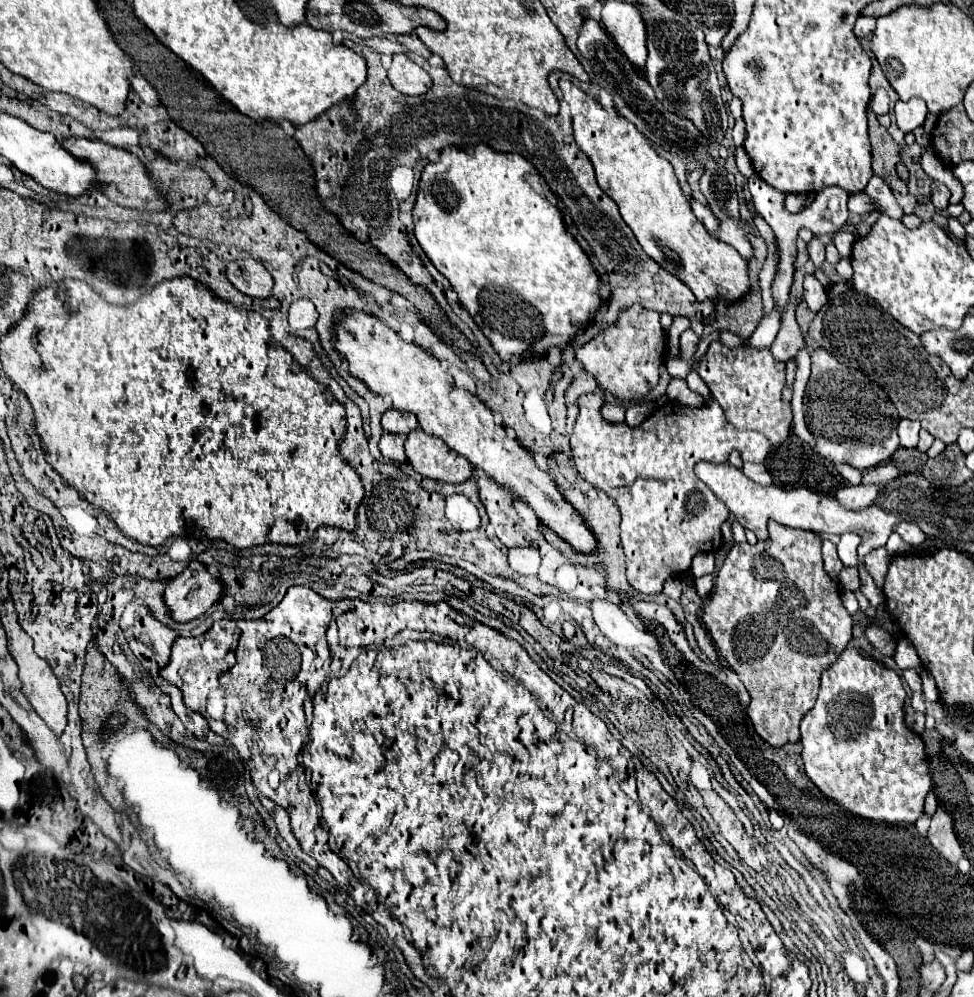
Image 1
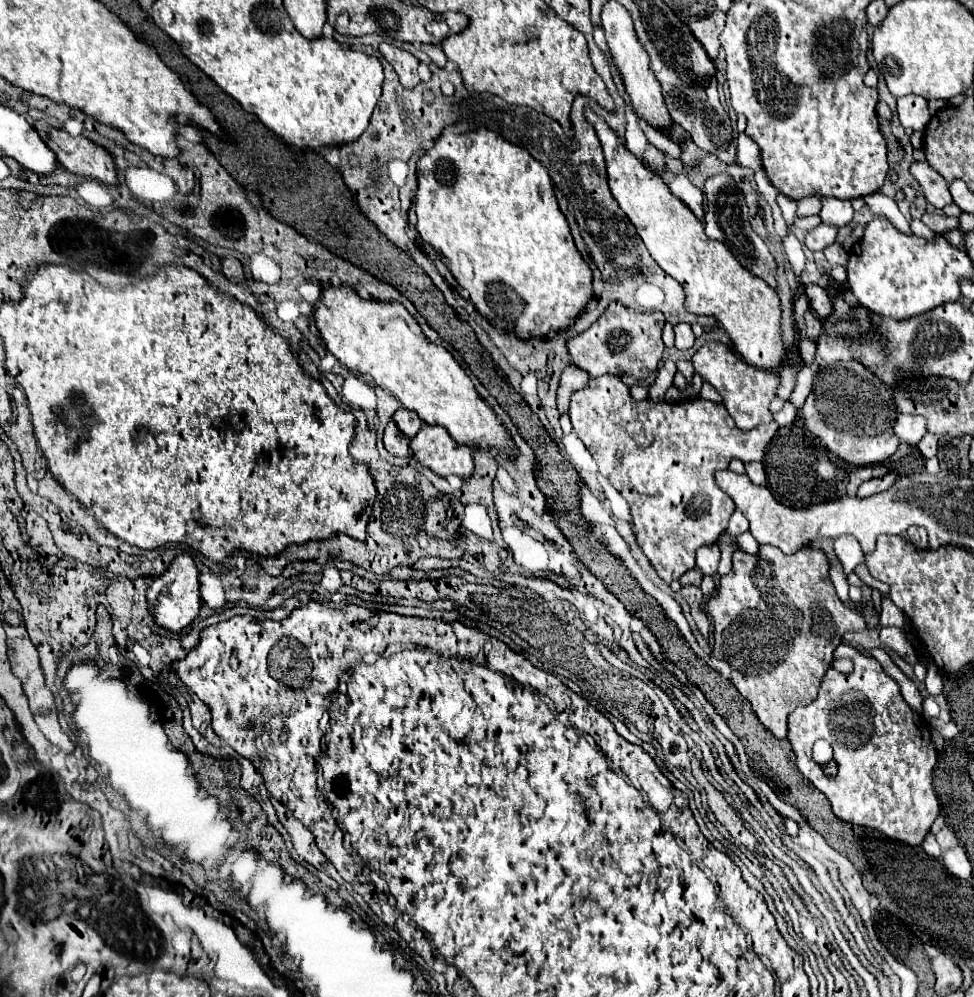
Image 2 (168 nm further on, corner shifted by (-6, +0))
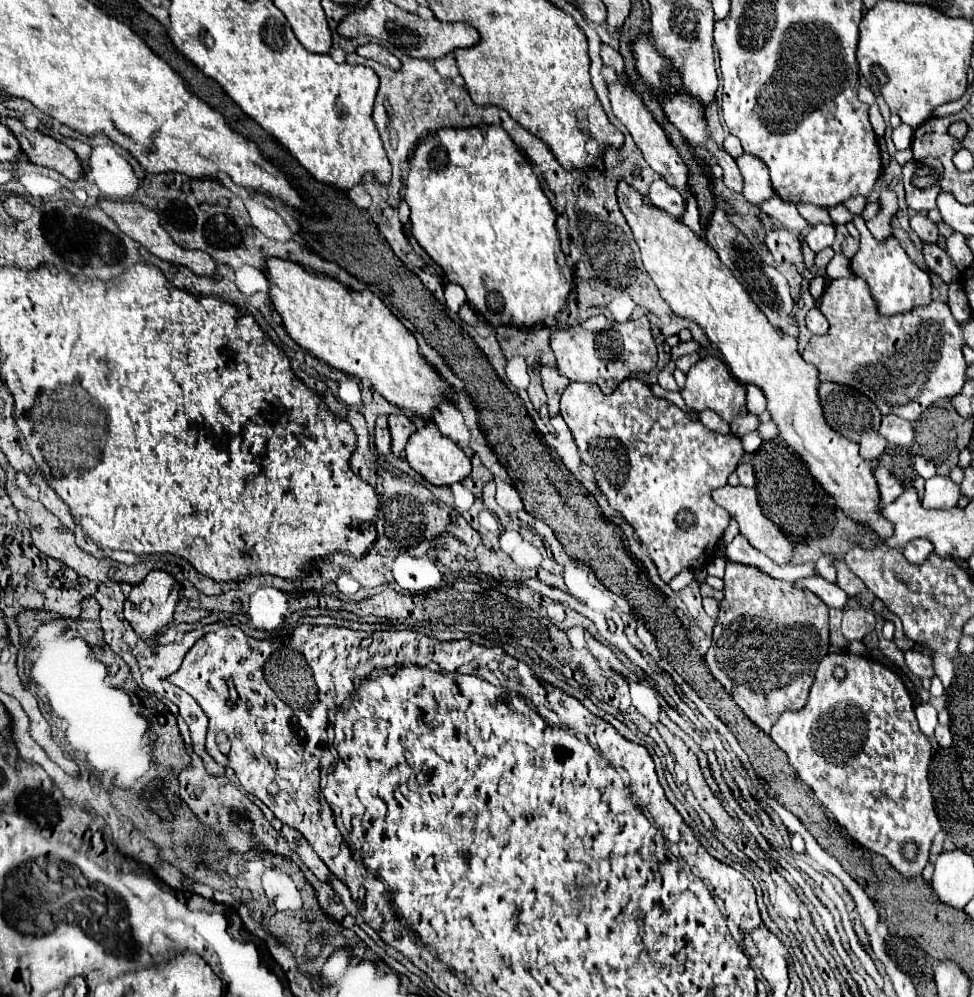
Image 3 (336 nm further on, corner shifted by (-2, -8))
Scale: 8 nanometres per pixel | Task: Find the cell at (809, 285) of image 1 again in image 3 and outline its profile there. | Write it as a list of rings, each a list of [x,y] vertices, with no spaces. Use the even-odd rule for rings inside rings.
[[[812,307],[806,315],[806,327],[814,333],[814,335],[822,335],[828,331],[828,319],[824,317],[824,313],[818,311],[818,307]]]

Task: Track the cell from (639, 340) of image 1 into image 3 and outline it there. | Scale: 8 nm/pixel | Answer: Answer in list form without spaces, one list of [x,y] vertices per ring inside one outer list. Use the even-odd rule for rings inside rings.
[[[596,315],[570,329],[554,331],[550,337],[550,347],[556,355],[556,367],[560,375],[568,377],[570,381],[596,383],[604,393],[612,393],[620,381],[634,373],[650,373],[658,361],[656,341],[652,337],[650,321],[646,315],[626,323]]]

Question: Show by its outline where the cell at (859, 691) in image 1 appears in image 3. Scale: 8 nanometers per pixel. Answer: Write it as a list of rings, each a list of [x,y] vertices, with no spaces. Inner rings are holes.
[[[830,653],[822,659],[822,663],[818,665],[818,671],[816,671],[816,677],[814,677],[814,683],[812,683],[812,689],[810,689],[810,699],[806,703],[804,709],[800,711],[788,711],[784,715],[780,715],[780,719],[776,721],[776,725],[772,727],[770,731],[770,737],[774,739],[774,743],[788,755],[788,761],[790,765],[796,769],[798,777],[814,791],[816,799],[836,817],[836,821],[842,825],[842,829],[846,829],[846,833],[858,841],[860,845],[864,845],[866,849],[878,853],[878,855],[884,855],[902,875],[906,877],[914,877],[914,875],[920,875],[922,869],[926,867],[928,863],[928,851],[930,851],[930,843],[934,839],[934,835],[940,831],[940,819],[936,815],[936,809],[934,809],[934,797],[932,797],[932,787],[930,787],[930,781],[928,781],[928,767],[930,767],[930,761],[932,761],[932,751],[930,751],[930,741],[928,737],[918,729],[918,721],[916,721],[916,715],[914,715],[914,707],[912,707],[912,699],[906,691],[906,685],[904,681],[900,679],[900,675],[896,675],[894,671],[890,671],[888,667],[876,663],[876,661],[870,661],[870,659],[864,659],[860,655],[852,655],[852,653]],[[836,665],[842,665],[846,669],[846,679],[844,681],[836,681],[834,675],[832,675],[832,669]],[[912,841],[918,851],[916,851],[916,857],[914,859],[906,859],[902,855],[902,847],[904,843]]]

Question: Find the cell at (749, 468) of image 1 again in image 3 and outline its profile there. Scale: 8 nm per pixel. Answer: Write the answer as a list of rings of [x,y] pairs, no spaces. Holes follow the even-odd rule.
[[[742,463],[736,469],[736,473],[738,473],[742,485],[746,485],[746,487],[754,487],[756,485],[756,477],[754,477],[754,471],[752,471],[752,465],[750,463]]]

